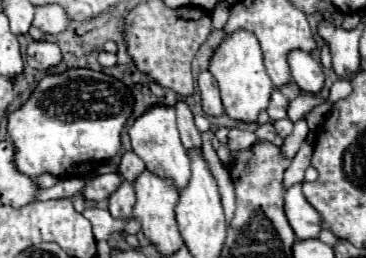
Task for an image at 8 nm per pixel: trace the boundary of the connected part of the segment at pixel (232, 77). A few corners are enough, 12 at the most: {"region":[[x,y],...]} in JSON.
{"region":[[229,34],[209,60],[231,118],[255,122],[273,90],[259,42]]}

